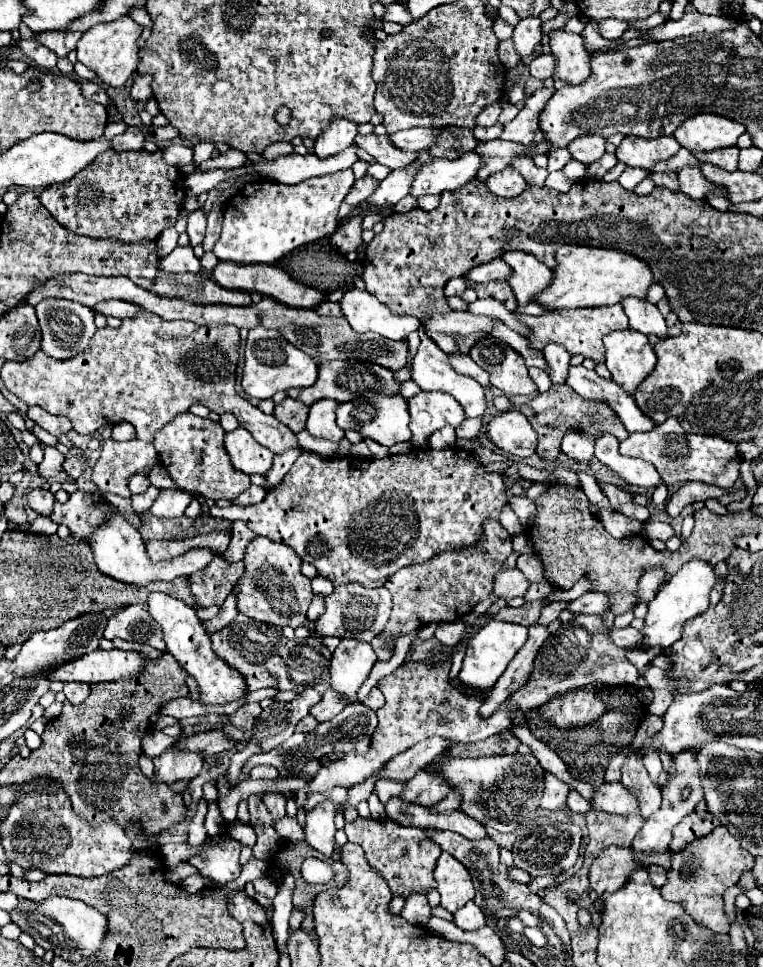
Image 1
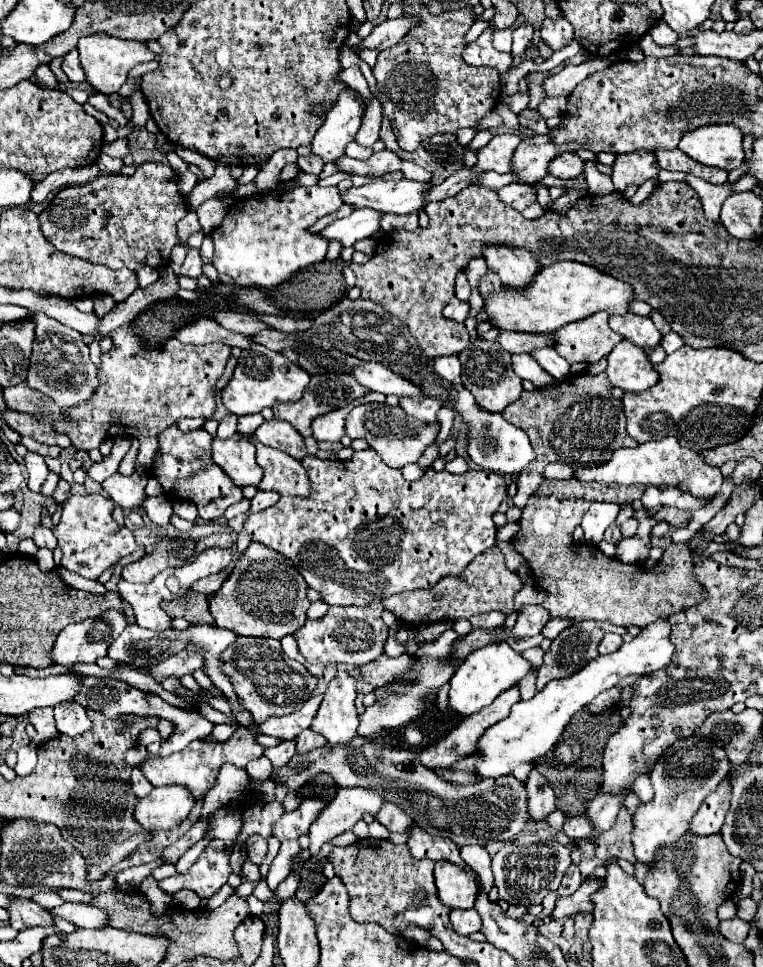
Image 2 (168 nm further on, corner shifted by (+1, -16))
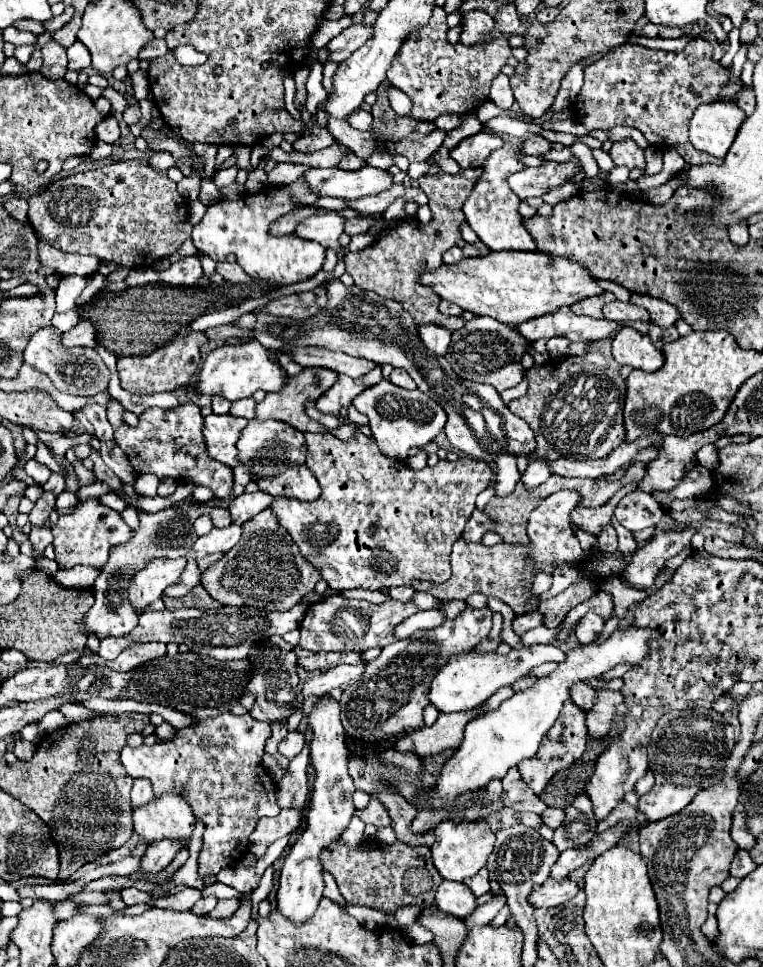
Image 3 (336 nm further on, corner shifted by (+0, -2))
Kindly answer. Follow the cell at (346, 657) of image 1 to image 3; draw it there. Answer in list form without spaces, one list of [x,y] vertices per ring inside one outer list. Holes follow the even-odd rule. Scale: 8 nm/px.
[[[330,694],[318,698],[306,722],[314,732],[310,742],[310,762],[316,768],[314,792],[306,814],[306,830],[292,844],[284,860],[284,866],[280,870],[280,888],[278,888],[278,910],[284,918],[292,920],[294,924],[306,924],[314,916],[324,890],[320,850],[322,846],[328,846],[334,838],[338,838],[346,830],[356,810],[352,802],[352,794],[356,792],[356,786],[352,776],[348,774],[348,746],[346,746],[346,730],[340,718],[340,702],[334,700]]]

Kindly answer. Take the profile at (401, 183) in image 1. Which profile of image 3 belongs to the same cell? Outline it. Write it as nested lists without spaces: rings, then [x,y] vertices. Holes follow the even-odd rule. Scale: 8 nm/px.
[[[340,212],[316,214],[316,216],[306,218],[302,224],[298,224],[294,234],[320,242],[326,248],[334,248],[340,234],[344,232],[344,222],[346,222],[346,218]]]

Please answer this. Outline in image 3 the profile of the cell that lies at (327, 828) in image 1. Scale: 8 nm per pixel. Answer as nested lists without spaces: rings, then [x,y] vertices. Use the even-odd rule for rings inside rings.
[[[478,708],[466,710],[462,714],[440,714],[432,726],[424,726],[412,734],[400,738],[394,749],[400,752],[414,752],[420,758],[444,752],[448,748],[458,748],[464,738],[466,724],[476,718]]]

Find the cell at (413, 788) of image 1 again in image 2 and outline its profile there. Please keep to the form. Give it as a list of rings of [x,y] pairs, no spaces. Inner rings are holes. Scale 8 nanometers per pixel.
[[[385,802],[381,806],[375,820],[379,824],[383,824],[389,832],[409,832],[409,828],[413,824],[413,820],[397,804],[389,804],[389,802]]]

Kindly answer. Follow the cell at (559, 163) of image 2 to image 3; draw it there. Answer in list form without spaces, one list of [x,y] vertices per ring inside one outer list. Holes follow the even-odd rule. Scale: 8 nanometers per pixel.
[[[532,136],[524,142],[522,152],[530,154],[530,156],[542,156],[542,154],[548,154],[552,148],[554,148],[554,144],[550,140],[546,140],[542,136]]]

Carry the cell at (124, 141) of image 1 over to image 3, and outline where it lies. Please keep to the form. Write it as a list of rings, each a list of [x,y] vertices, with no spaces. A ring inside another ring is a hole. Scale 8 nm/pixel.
[[[114,116],[104,118],[104,120],[96,126],[96,138],[102,140],[102,142],[108,142],[108,144],[116,144],[118,138],[120,138],[118,120],[116,120]]]

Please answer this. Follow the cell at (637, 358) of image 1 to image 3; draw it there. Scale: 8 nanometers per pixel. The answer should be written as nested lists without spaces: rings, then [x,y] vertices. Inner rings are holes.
[[[622,326],[614,336],[612,356],[620,366],[632,366],[644,372],[656,372],[664,364],[662,352],[650,342],[650,338],[630,326]]]

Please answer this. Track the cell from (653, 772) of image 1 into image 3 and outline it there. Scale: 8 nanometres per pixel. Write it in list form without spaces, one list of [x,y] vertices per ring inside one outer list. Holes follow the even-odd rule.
[[[648,772],[644,778],[640,778],[640,780],[634,784],[634,792],[636,792],[638,796],[644,796],[644,794],[650,792],[652,786],[654,786],[654,774]]]

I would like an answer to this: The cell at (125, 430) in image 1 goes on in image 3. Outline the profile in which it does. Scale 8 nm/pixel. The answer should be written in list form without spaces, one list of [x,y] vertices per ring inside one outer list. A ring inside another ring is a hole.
[[[182,404],[174,410],[148,408],[140,414],[140,422],[136,428],[122,424],[114,432],[114,438],[138,474],[150,472],[156,474],[160,480],[174,478],[182,484],[194,482],[198,486],[210,488],[214,498],[230,498],[234,488],[234,474],[228,466],[222,466],[222,462],[214,462],[214,458],[210,458],[202,430],[204,418],[200,414],[200,406]]]

